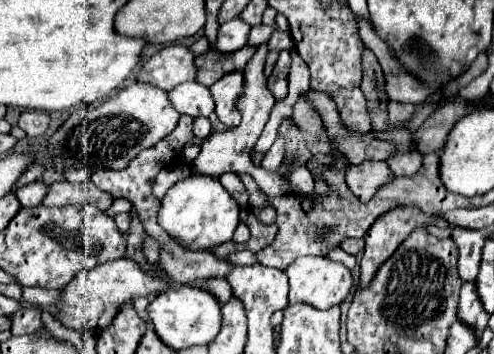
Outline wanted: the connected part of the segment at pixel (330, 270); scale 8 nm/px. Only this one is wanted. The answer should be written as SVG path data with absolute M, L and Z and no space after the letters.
M299 257L285 269L285 273L289 277L289 305L307 303L315 309L329 309L339 305L355 285L351 271L329 257Z

